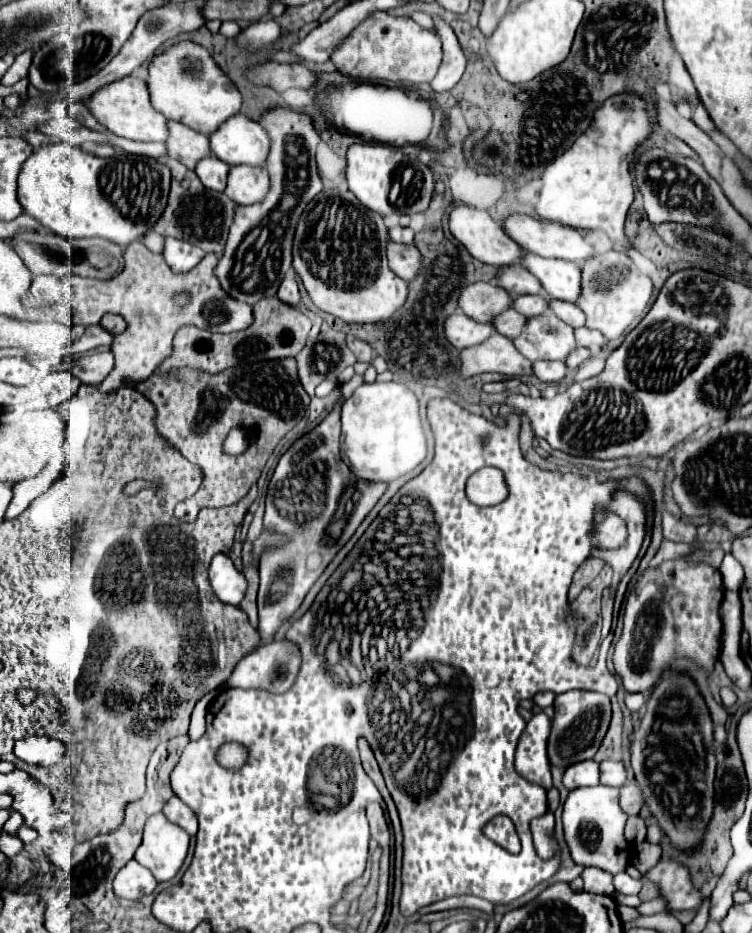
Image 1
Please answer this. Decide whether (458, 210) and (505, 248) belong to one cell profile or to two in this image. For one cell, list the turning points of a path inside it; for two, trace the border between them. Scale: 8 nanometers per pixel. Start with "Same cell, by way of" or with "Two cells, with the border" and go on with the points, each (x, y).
Same cell, by way of (480, 234)

